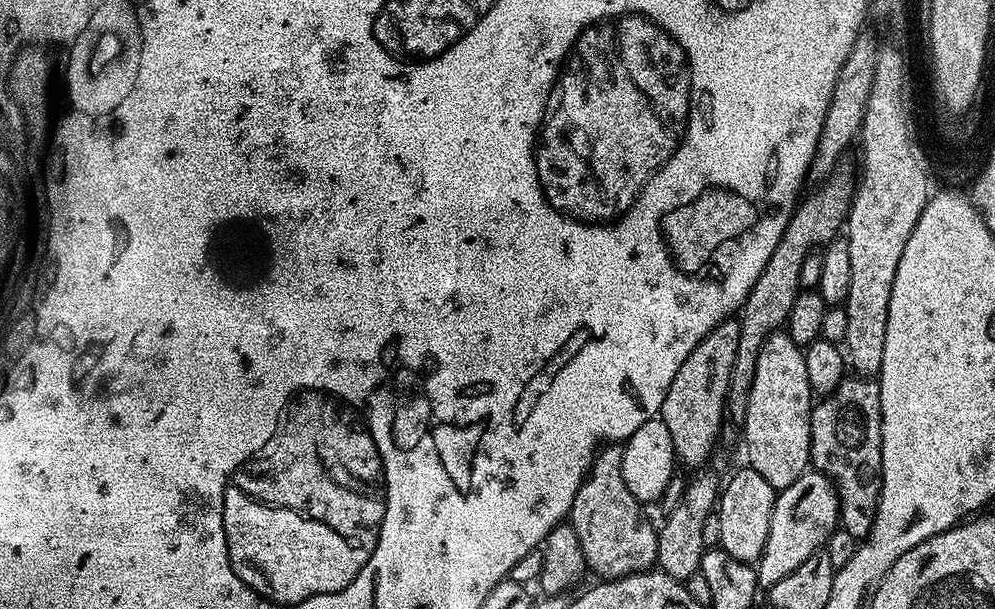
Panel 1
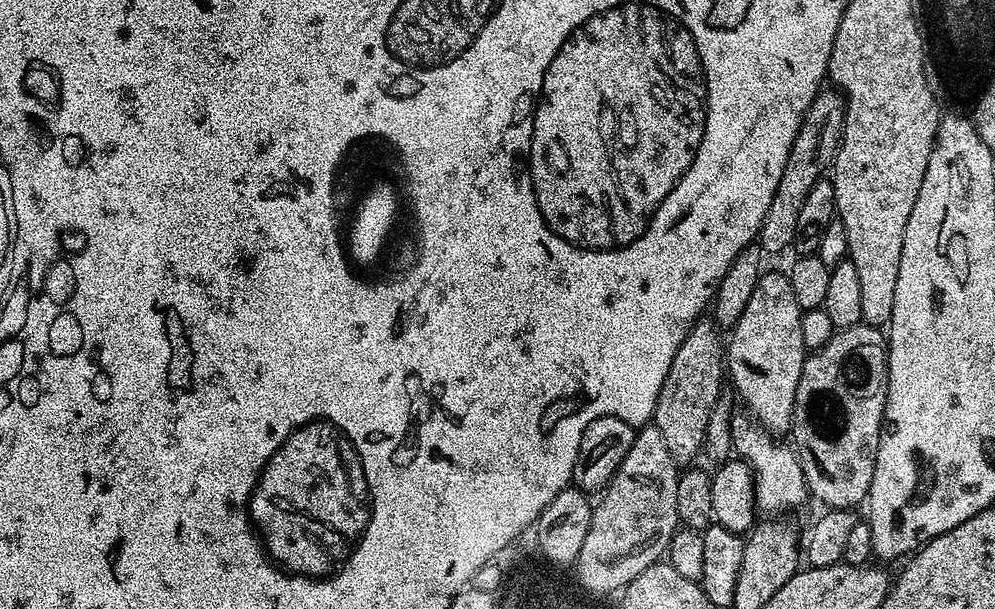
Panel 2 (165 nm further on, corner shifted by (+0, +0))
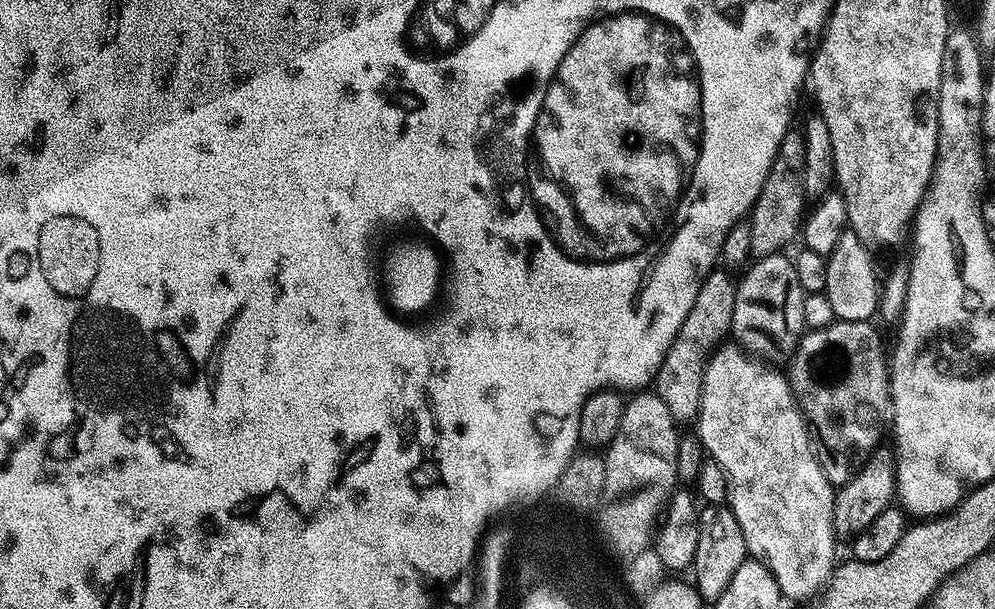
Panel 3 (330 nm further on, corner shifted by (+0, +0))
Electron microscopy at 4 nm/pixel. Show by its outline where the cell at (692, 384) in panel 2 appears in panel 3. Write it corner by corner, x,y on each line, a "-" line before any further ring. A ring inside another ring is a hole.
715,268
700,284
694,304
656,372
654,391
670,408
671,416
680,424
697,419
708,357
723,341
722,336
731,331
737,283
726,271
728,270
724,268

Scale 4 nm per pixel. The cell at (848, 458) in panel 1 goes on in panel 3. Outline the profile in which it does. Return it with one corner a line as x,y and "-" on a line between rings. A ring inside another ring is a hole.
836,320
825,328
805,331
796,351
790,357
792,372
790,383
796,396
796,405
804,414
804,419
814,437
816,456
822,466
822,474
832,485
844,484
868,461
868,456
881,447
880,431
890,416
890,368
885,362
884,350
880,346
880,336
875,323
846,322

